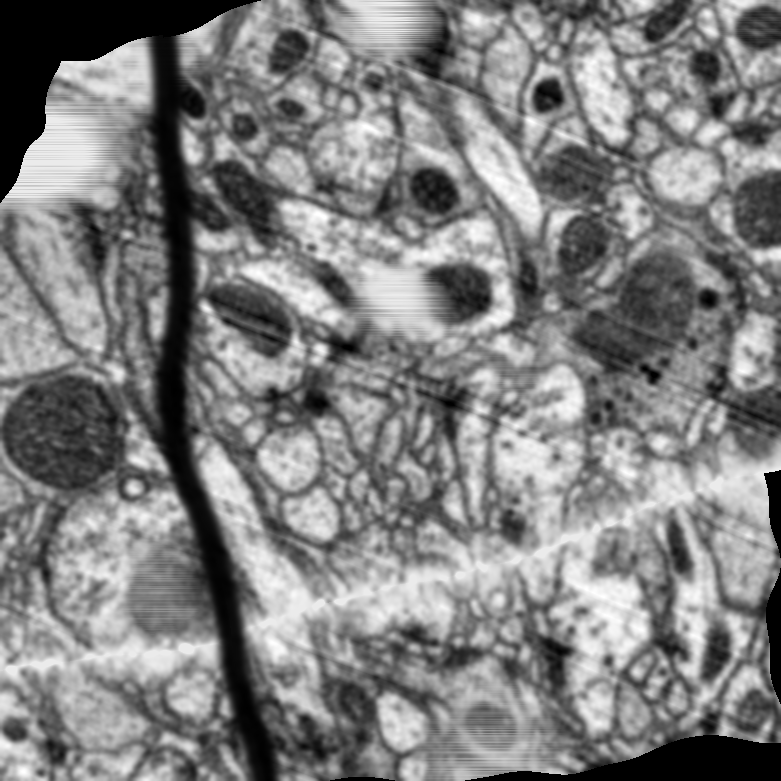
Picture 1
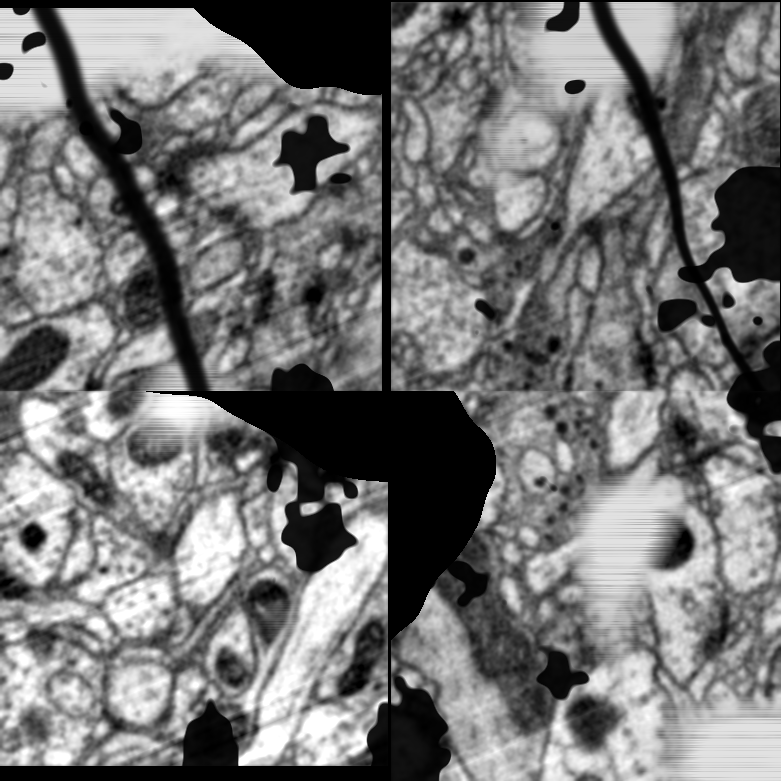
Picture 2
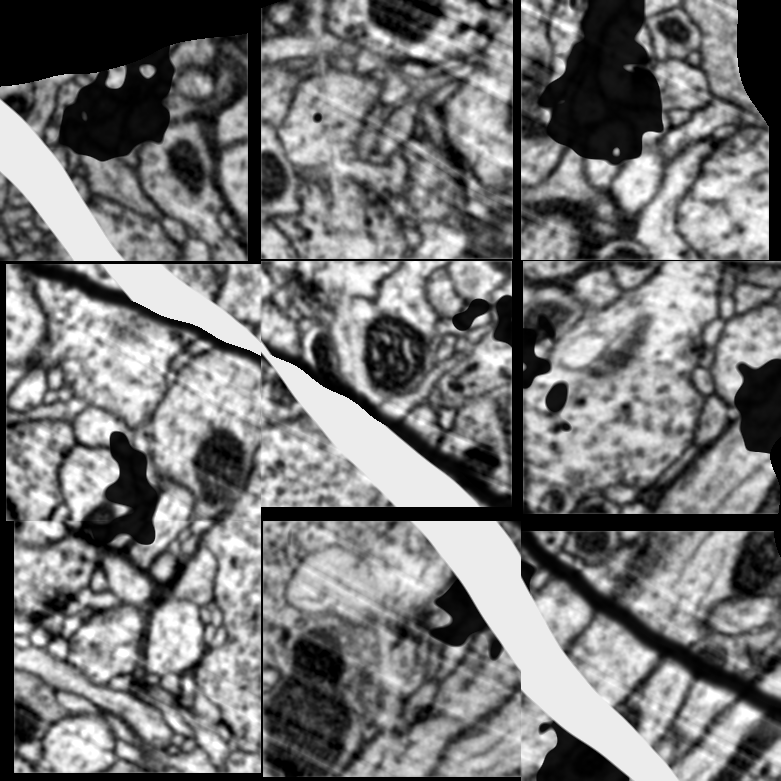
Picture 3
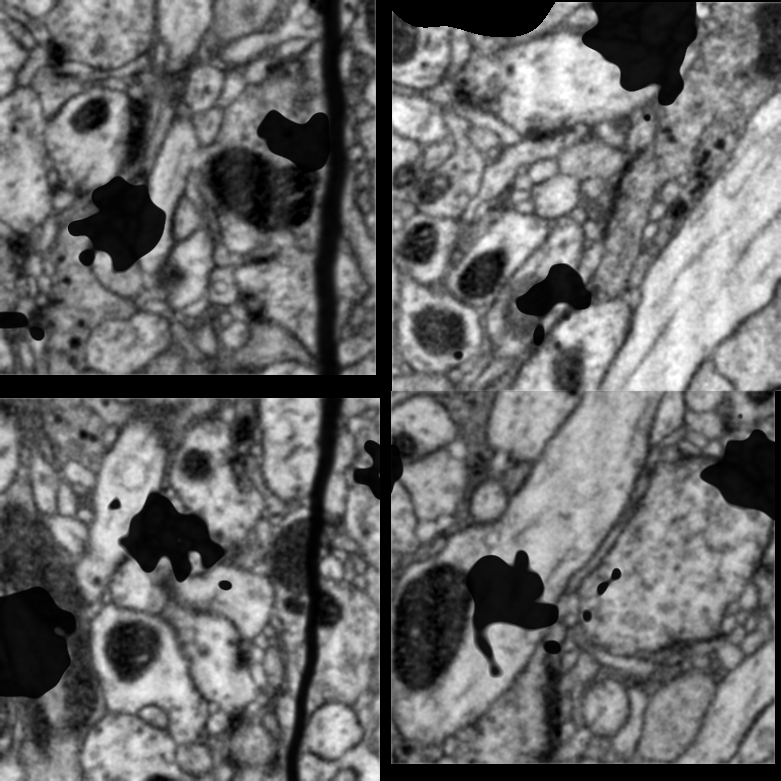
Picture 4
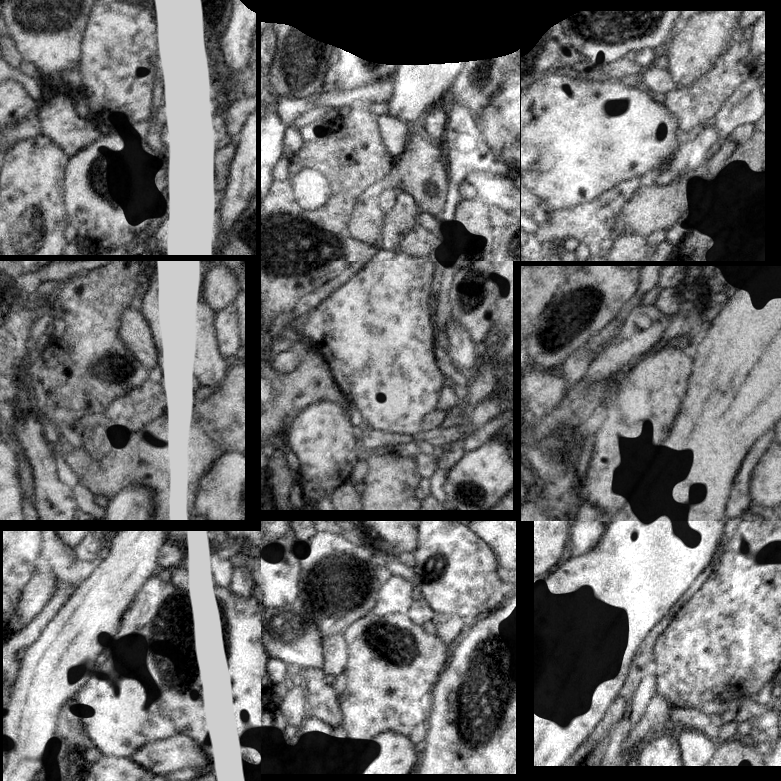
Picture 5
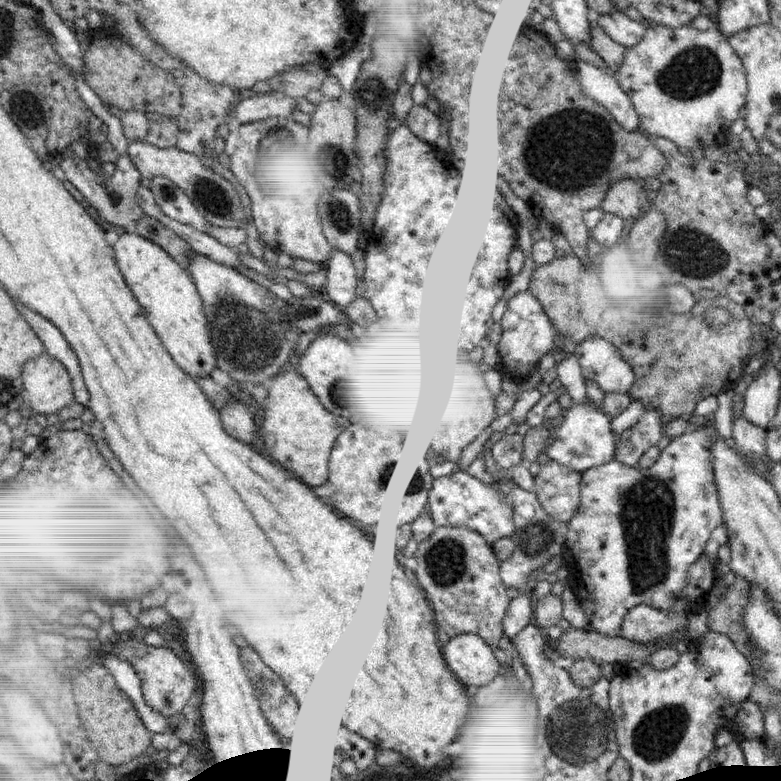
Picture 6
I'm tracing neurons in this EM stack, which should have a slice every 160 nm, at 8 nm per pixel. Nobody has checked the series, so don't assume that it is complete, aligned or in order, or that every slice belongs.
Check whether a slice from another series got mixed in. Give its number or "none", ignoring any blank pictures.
3

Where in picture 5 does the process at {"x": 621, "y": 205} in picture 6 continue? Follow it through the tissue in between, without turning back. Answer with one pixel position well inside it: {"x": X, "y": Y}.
{"x": 221, "y": 289}

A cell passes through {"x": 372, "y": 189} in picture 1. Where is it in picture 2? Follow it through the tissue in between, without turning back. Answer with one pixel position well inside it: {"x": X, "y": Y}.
{"x": 59, "y": 258}

